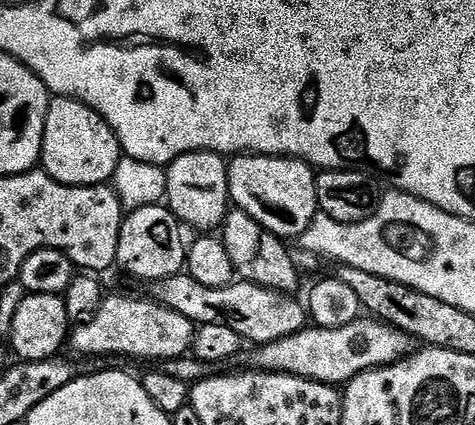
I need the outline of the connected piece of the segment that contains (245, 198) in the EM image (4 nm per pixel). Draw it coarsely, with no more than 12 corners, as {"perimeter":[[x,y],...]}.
{"perimeter":[[236,154],[231,203],[298,238],[318,215],[311,164]]}

